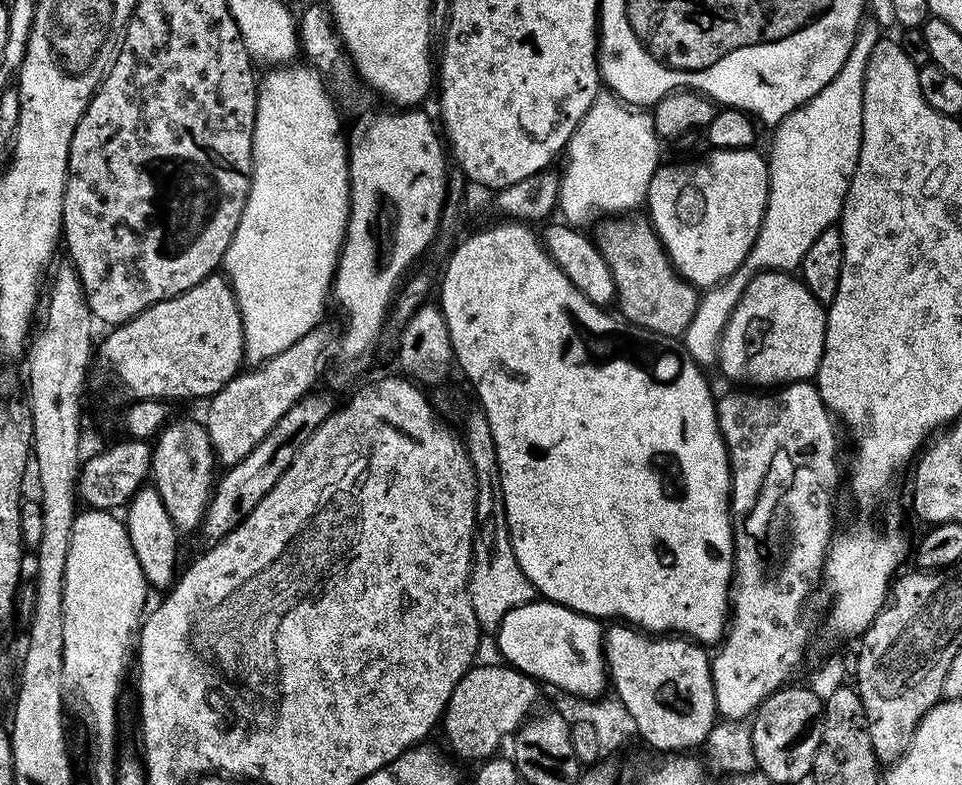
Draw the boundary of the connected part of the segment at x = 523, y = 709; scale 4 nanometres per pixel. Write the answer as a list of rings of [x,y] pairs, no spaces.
[[[500,662],[484,664],[481,668],[479,666],[469,668],[468,673],[458,682],[458,686],[454,686],[452,697],[442,717],[444,736],[448,739],[453,754],[461,756],[464,760],[476,760],[475,762],[483,762],[497,755],[499,748],[496,747],[504,739],[507,741],[509,737],[519,732],[521,724],[529,719],[530,713],[533,711],[531,708],[536,704],[536,688],[538,688],[537,681],[533,680],[531,676],[525,676],[517,668],[505,666]]]

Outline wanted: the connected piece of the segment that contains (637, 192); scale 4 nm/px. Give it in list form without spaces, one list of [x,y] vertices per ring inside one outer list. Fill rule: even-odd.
[[[604,90],[586,110],[576,133],[568,139],[568,146],[563,153],[564,172],[559,173],[560,196],[558,212],[563,219],[573,226],[595,225],[601,218],[615,218],[621,214],[631,213],[648,199],[650,182],[656,169],[661,167],[660,145],[662,140],[656,135],[653,113],[648,110],[637,110],[619,100],[611,92]]]

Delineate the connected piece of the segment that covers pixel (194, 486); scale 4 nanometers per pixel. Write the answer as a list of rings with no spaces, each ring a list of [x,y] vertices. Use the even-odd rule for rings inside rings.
[[[176,420],[160,429],[152,444],[152,475],[154,487],[162,498],[172,521],[181,533],[195,533],[204,523],[204,512],[212,501],[218,480],[218,461],[203,423],[196,420]]]

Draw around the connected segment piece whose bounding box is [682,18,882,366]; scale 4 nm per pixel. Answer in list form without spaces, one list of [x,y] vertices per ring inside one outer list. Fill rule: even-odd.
[[[865,18],[860,21],[860,28],[856,31],[856,41],[850,50],[850,54],[846,58],[846,62],[842,62],[842,70],[835,76],[832,81],[826,86],[822,86],[822,90],[818,90],[818,94],[814,94],[814,98],[810,98],[802,106],[795,108],[789,116],[785,116],[779,124],[775,125],[772,136],[772,153],[767,153],[766,159],[768,162],[768,205],[764,211],[764,221],[758,230],[758,238],[754,238],[754,246],[750,250],[750,254],[746,254],[744,265],[738,270],[734,270],[734,274],[730,274],[725,280],[719,280],[713,288],[707,289],[697,299],[696,309],[694,310],[694,318],[690,318],[690,326],[686,326],[682,337],[682,347],[688,353],[688,357],[696,361],[701,366],[715,365],[720,354],[720,339],[724,333],[726,322],[730,318],[730,314],[734,314],[734,310],[738,306],[738,302],[742,298],[742,294],[746,290],[749,280],[757,276],[759,272],[792,272],[799,269],[802,258],[806,258],[806,250],[810,250],[814,238],[818,238],[818,234],[822,234],[822,230],[833,227],[840,219],[840,211],[844,209],[844,199],[848,193],[848,187],[852,181],[852,175],[856,169],[856,163],[860,157],[860,144],[862,143],[862,94],[864,93],[864,79],[866,78],[866,66],[870,62],[870,54],[874,50],[874,46],[882,38],[882,29],[875,19]]]

